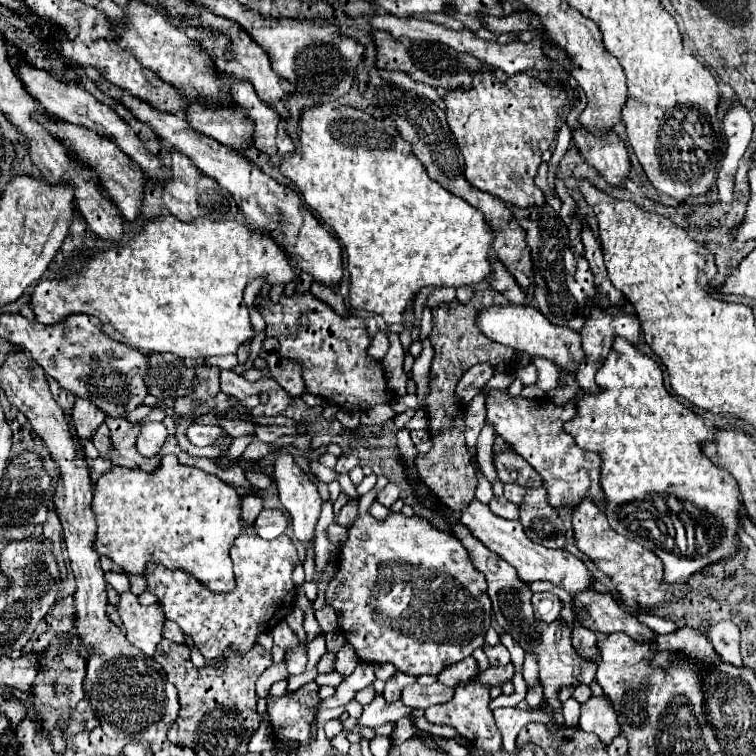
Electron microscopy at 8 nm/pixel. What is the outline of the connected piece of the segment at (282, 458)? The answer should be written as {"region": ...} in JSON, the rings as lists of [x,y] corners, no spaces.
{"region":[[[282,453],[276,457],[274,461],[274,479],[278,485],[278,493],[280,493],[280,503],[288,509],[290,517],[292,517],[292,527],[294,527],[294,537],[302,543],[304,549],[314,547],[314,531],[316,531],[316,523],[320,517],[320,505],[322,499],[318,495],[316,485],[308,479],[308,475],[294,463],[292,455]]]}

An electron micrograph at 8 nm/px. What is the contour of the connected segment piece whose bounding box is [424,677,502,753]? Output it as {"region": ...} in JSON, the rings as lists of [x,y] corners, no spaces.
{"region":[[[472,677],[468,681],[462,681],[456,685],[456,691],[454,691],[454,697],[448,701],[448,703],[442,703],[442,705],[434,705],[430,709],[426,709],[426,719],[430,723],[438,723],[438,725],[452,725],[456,727],[458,735],[466,737],[468,741],[472,741],[476,747],[484,749],[486,753],[496,753],[496,749],[502,747],[502,735],[494,723],[494,717],[492,717],[492,709],[488,707],[490,705],[490,689],[478,681],[478,677]]]}

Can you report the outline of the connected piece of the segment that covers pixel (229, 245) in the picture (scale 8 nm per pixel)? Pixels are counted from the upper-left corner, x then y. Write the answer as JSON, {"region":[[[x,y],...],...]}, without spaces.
{"region":[[[172,215],[148,221],[146,227],[136,233],[128,243],[120,243],[114,245],[108,251],[100,251],[94,253],[94,257],[86,259],[86,265],[82,269],[78,269],[76,273],[68,275],[66,279],[52,279],[52,281],[40,281],[32,293],[32,309],[36,313],[36,321],[42,325],[56,325],[60,321],[64,321],[66,317],[74,315],[74,313],[84,313],[84,315],[92,315],[98,317],[102,321],[102,329],[106,329],[106,333],[110,333],[110,337],[114,337],[114,341],[122,341],[124,345],[130,345],[134,349],[142,349],[144,353],[174,353],[178,359],[184,359],[188,363],[194,365],[202,365],[208,357],[220,357],[220,355],[236,355],[238,347],[252,341],[254,339],[254,329],[250,323],[250,315],[248,315],[248,305],[244,303],[244,289],[250,281],[258,279],[258,277],[266,277],[268,285],[288,285],[296,279],[296,273],[286,257],[286,253],[282,253],[282,249],[268,237],[258,235],[254,231],[250,231],[244,223],[240,221],[210,221],[210,219],[198,219],[194,223],[182,223]]]}

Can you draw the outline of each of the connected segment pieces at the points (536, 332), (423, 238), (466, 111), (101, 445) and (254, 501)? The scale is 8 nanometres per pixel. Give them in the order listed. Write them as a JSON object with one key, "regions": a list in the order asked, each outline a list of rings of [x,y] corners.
{"regions":[[[[508,305],[508,307],[482,309],[482,313],[478,315],[478,327],[492,341],[500,345],[508,345],[518,353],[528,353],[530,357],[544,357],[564,373],[574,373],[582,363],[582,357],[586,357],[582,349],[582,335],[578,331],[552,325],[532,305]]],[[[326,103],[326,105],[320,105],[316,109],[304,111],[300,127],[302,127],[302,133],[300,133],[302,145],[296,149],[296,153],[292,153],[292,157],[286,157],[282,161],[280,171],[282,171],[282,175],[286,175],[288,179],[292,179],[298,185],[306,205],[312,207],[314,211],[318,211],[320,217],[336,231],[338,239],[342,241],[342,245],[346,249],[346,255],[348,255],[348,271],[350,271],[350,281],[352,281],[352,285],[350,285],[350,305],[354,309],[364,309],[364,311],[376,313],[388,325],[401,323],[406,307],[412,303],[414,295],[422,287],[464,287],[464,285],[476,285],[476,283],[490,277],[490,273],[492,273],[490,249],[492,249],[494,239],[500,233],[490,229],[490,223],[486,223],[482,211],[478,211],[468,201],[456,197],[454,193],[446,191],[442,185],[438,185],[436,181],[430,179],[422,161],[414,155],[412,143],[406,141],[400,135],[400,131],[396,129],[392,119],[376,119],[376,117],[372,117],[372,115],[360,111],[360,109],[354,109],[354,107],[346,107],[346,105],[338,105],[338,103]]],[[[490,67],[474,73],[474,91],[448,91],[444,95],[450,131],[466,161],[466,179],[480,191],[494,193],[512,207],[542,207],[546,197],[534,185],[542,153],[550,149],[558,119],[564,111],[564,91],[528,75],[512,75],[506,83],[490,77]]],[[[100,425],[92,437],[92,443],[96,445],[102,459],[110,459],[110,453],[114,451],[114,443],[110,439],[110,429],[106,425]]],[[[248,495],[248,497],[242,497],[242,521],[246,523],[254,523],[258,513],[264,509],[262,505],[262,499],[260,497],[254,497],[254,495]]]]}

